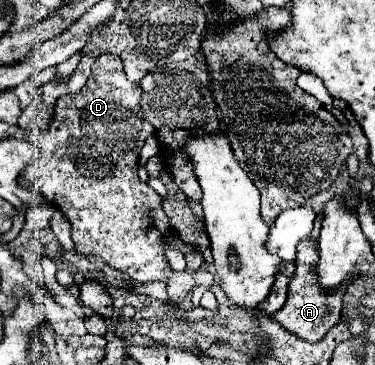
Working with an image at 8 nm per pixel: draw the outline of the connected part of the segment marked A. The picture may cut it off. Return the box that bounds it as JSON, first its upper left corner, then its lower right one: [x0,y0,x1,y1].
[273,238,345,344]

